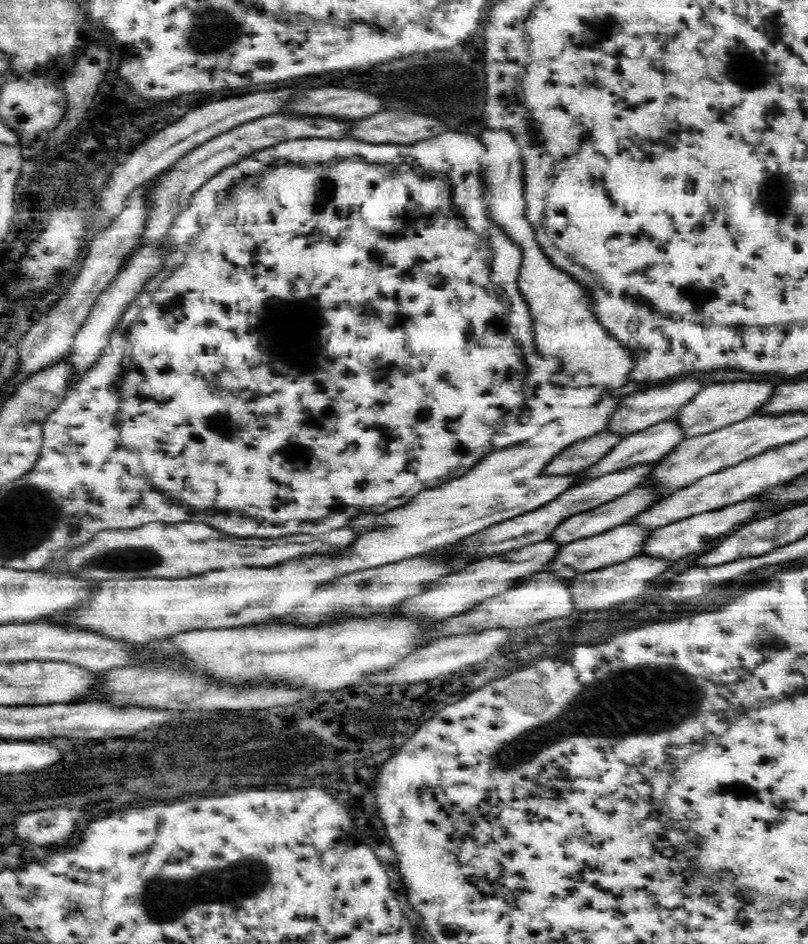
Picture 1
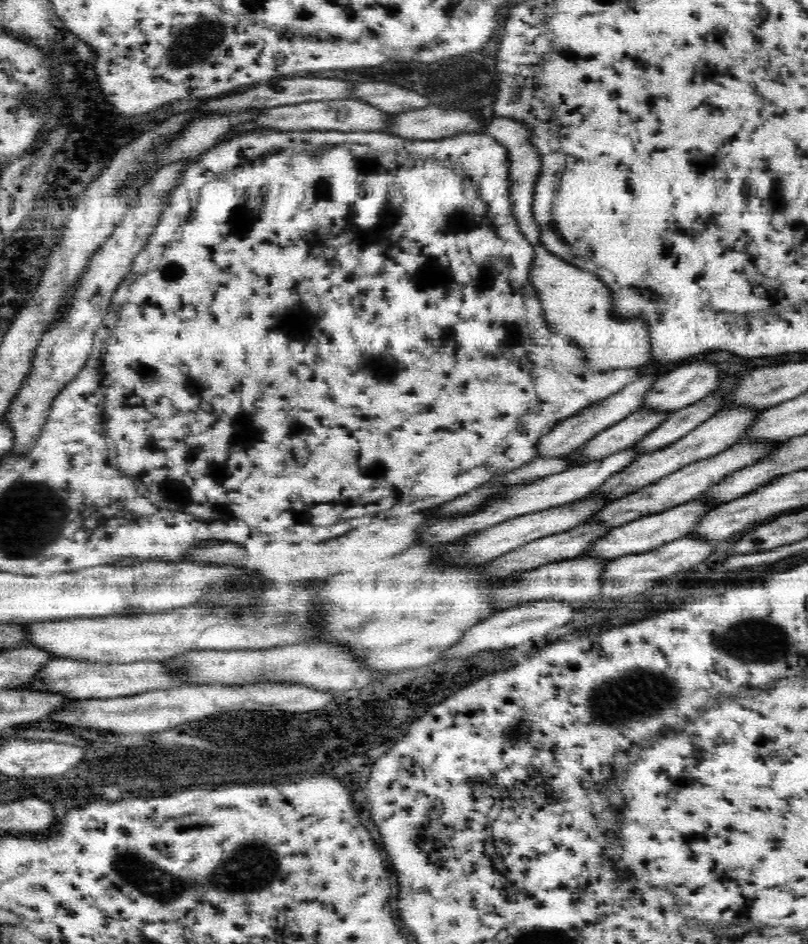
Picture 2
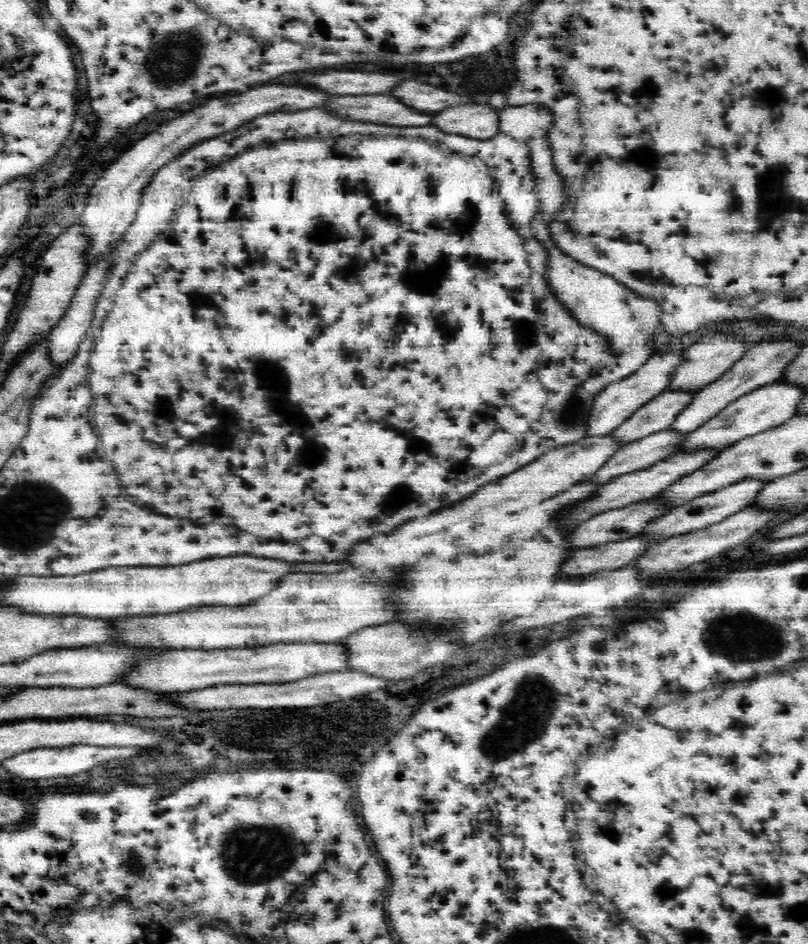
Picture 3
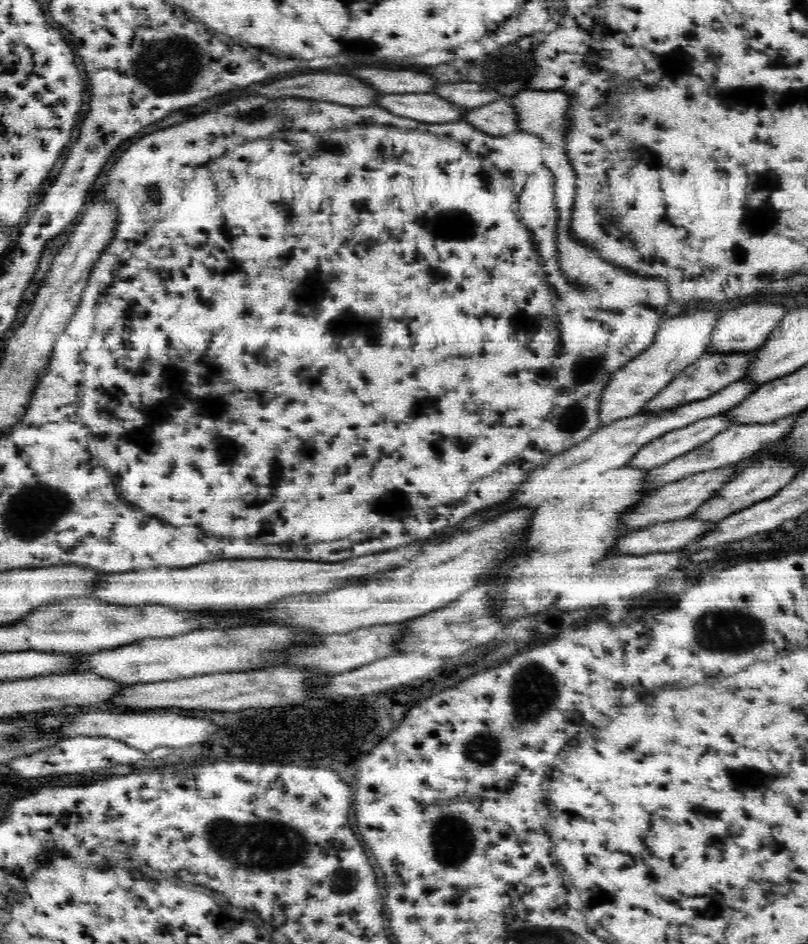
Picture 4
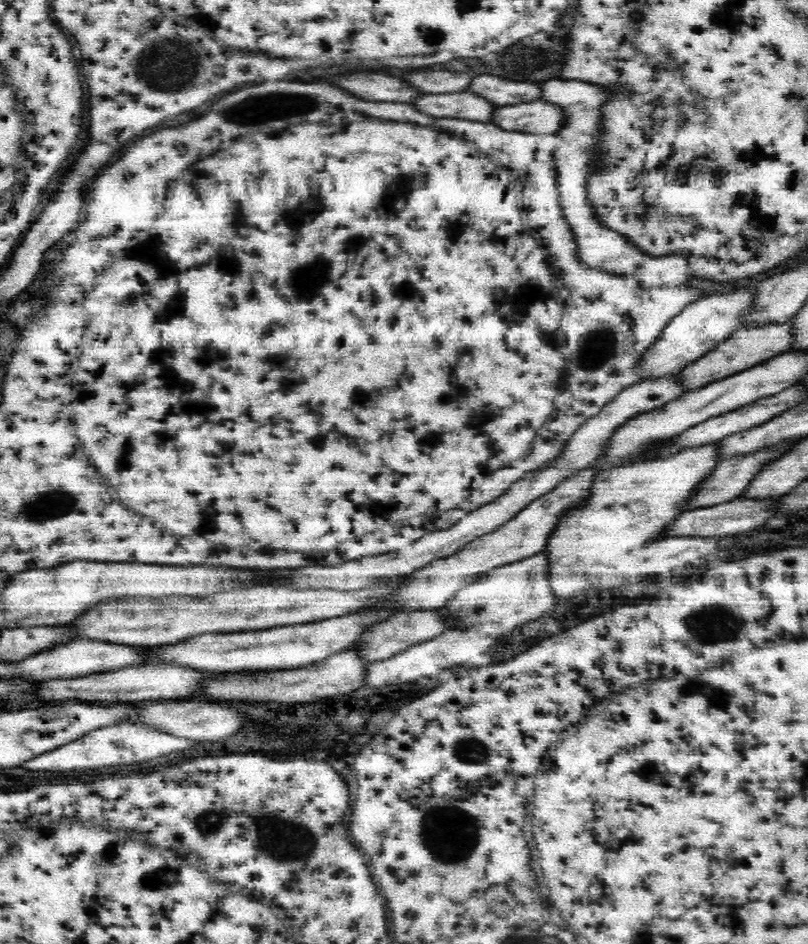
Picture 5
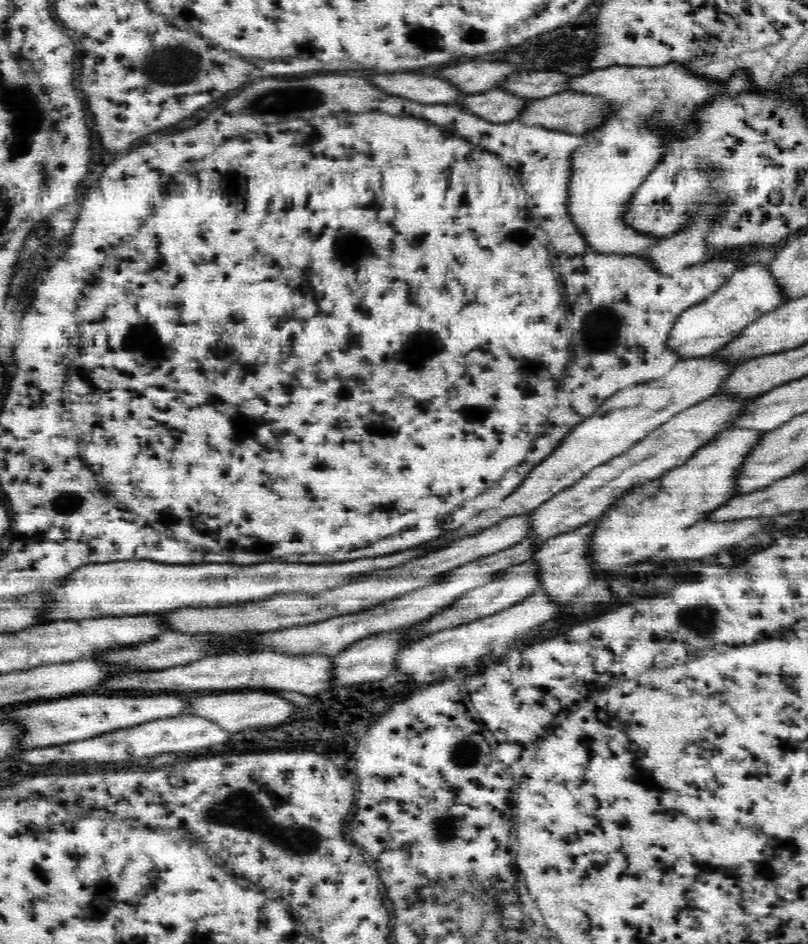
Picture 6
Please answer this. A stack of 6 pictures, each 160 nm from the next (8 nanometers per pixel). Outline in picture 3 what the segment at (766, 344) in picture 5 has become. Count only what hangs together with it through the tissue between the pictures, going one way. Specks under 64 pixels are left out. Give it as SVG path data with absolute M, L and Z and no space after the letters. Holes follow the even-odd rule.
M666 389L610 433L614 435L614 439L622 441L622 444L628 444L667 429L672 426L678 414L694 400L694 396L696 393Z

